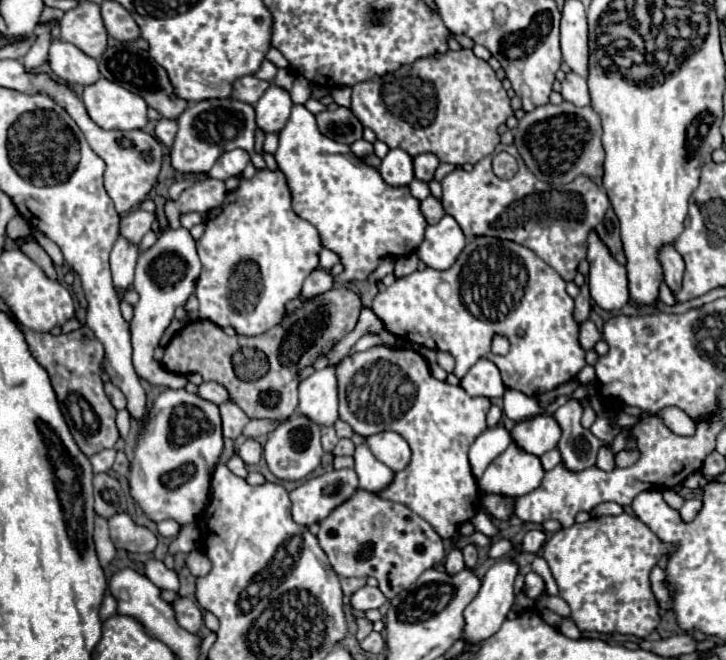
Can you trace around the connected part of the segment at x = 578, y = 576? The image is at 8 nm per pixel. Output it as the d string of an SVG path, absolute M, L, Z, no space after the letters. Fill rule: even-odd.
M623 512L619 516L591 518L583 524L561 528L553 534L551 540L547 540L543 548L543 558L547 560L551 574L559 586L559 596L569 604L579 630L599 634L635 634L639 638L645 638L661 622L659 604L651 592L649 574L661 558L673 554L675 550L677 544L663 542L637 516Z

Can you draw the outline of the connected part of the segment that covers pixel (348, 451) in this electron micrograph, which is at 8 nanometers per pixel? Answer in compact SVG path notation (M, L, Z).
M341 438L339 444L335 446L333 454L335 456L353 456L353 450L355 450L355 444L349 438Z

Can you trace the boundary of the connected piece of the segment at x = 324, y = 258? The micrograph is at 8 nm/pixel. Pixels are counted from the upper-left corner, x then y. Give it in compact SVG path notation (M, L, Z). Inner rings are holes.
M327 248L321 250L321 254L319 254L319 266L321 266L323 270L331 270L331 266L337 264L337 262L339 262L339 256L337 256L335 252L331 252L331 250L327 250Z

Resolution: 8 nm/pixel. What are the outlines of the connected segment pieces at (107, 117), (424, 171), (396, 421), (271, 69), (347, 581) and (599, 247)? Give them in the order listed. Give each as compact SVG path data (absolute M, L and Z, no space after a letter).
M99 78L85 86L81 98L91 120L103 130L135 130L145 128L149 122L147 102L111 80Z
M419 154L413 158L413 168L415 168L415 178L423 180L423 182L429 182L433 178L433 172L435 168L439 166L439 160L435 154Z
M375 346L375 348L369 348L369 350L365 350L365 352L357 352L357 354L353 354L353 356L347 356L347 358L339 364L339 418L345 420L347 424L351 424L351 428L353 428L357 434L365 436L365 438L371 436L373 432L393 430L393 432L401 434L401 436L407 440L407 444L411 446L411 452L413 452L411 464L409 464L403 472L397 472L395 478L393 478L393 482L391 482L385 490L381 490L377 496L379 496L379 498L385 498L385 500L393 500L393 502L399 502L399 504L409 506L413 512L417 512L419 516L423 516L423 518L435 528L435 532L437 532L443 540L453 540L455 534L459 532L459 526L465 524L465 522L469 522L469 520L479 512L481 496L479 496L477 480L473 478L471 468L469 468L467 450L469 450L469 446L475 442L475 438L477 438L483 430L487 430L485 416L487 416L489 408L491 408L489 398L471 398L461 386L451 386L451 384L447 384L447 382L441 382L441 380L435 380L433 376L429 376L427 362L425 362L415 350L411 350L411 348L395 348L395 350L393 350L393 348L385 348L385 346Z
M263 60L261 68L259 68L259 72L257 72L255 76L257 76L257 78L261 78L261 80L269 80L269 82L273 82L275 74L277 74L277 68L275 68L269 60Z
M341 578L341 586L343 586L345 594L353 594L355 590L359 590L365 584L367 584L367 578Z
M591 232L587 260L591 264L589 270L589 294L607 312L621 310L629 302L627 290L627 272L625 266L617 264L609 254L607 246L599 242L597 234Z

